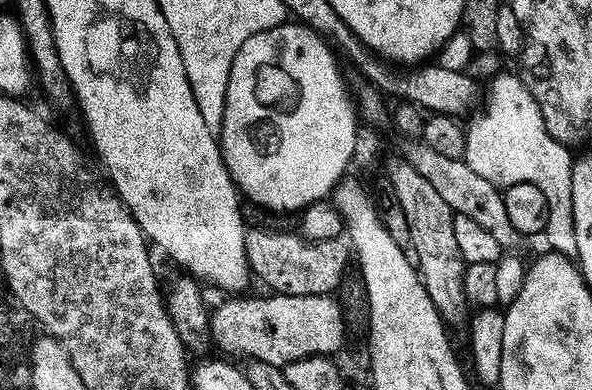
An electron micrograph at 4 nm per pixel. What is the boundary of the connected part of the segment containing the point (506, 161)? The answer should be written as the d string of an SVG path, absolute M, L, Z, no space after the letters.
M498 73L488 80L487 86L489 86L489 92L485 95L485 112L475 116L465 127L465 163L471 165L471 169L475 169L479 177L485 177L496 187L504 189L516 183L530 183L540 189L543 197L547 197L549 206L549 220L543 232L544 238L549 238L548 246L558 251L560 255L576 256L573 194L571 193L574 160L569 159L570 148L564 143L555 141L555 137L547 133L541 106L537 104L537 98L530 93L524 78Z

